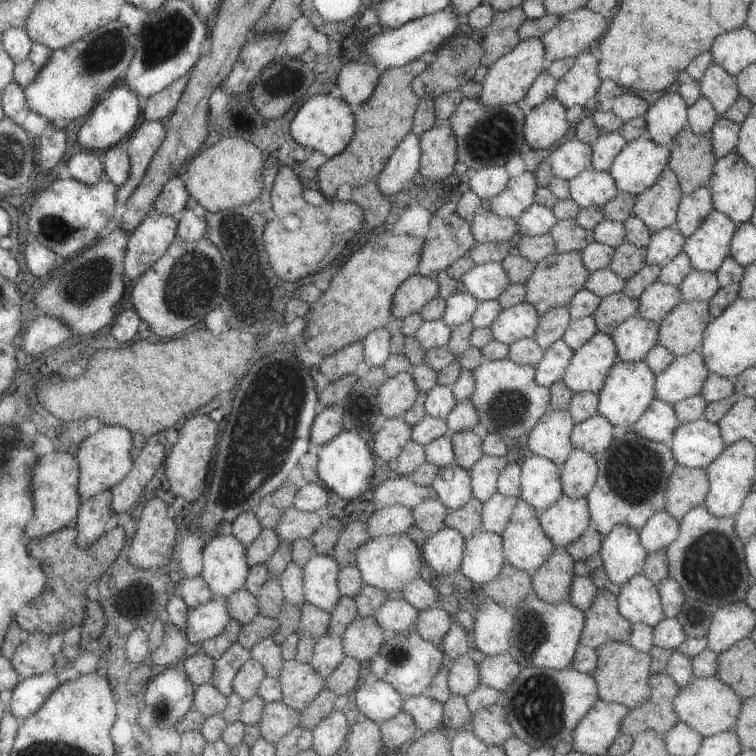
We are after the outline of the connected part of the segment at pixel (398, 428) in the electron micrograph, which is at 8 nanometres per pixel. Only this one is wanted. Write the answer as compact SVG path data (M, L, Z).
M391 417L384 421L372 438L372 454L388 463L395 460L401 449L410 441L410 426L399 417Z

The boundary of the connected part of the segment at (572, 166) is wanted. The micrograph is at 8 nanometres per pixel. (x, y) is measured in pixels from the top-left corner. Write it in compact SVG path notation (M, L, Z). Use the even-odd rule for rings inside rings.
M575 138L567 140L554 146L544 161L549 164L553 177L569 180L581 171L590 169L590 146Z

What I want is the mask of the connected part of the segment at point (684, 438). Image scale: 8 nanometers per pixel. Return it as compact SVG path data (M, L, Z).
M701 418L680 425L668 442L677 465L704 469L725 448L716 423Z

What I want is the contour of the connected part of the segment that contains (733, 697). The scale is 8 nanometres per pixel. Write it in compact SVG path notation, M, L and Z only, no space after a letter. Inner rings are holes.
M699 677L691 679L682 686L671 702L671 708L677 720L687 724L699 736L708 737L727 731L732 728L737 720L741 699L727 684L713 677Z

